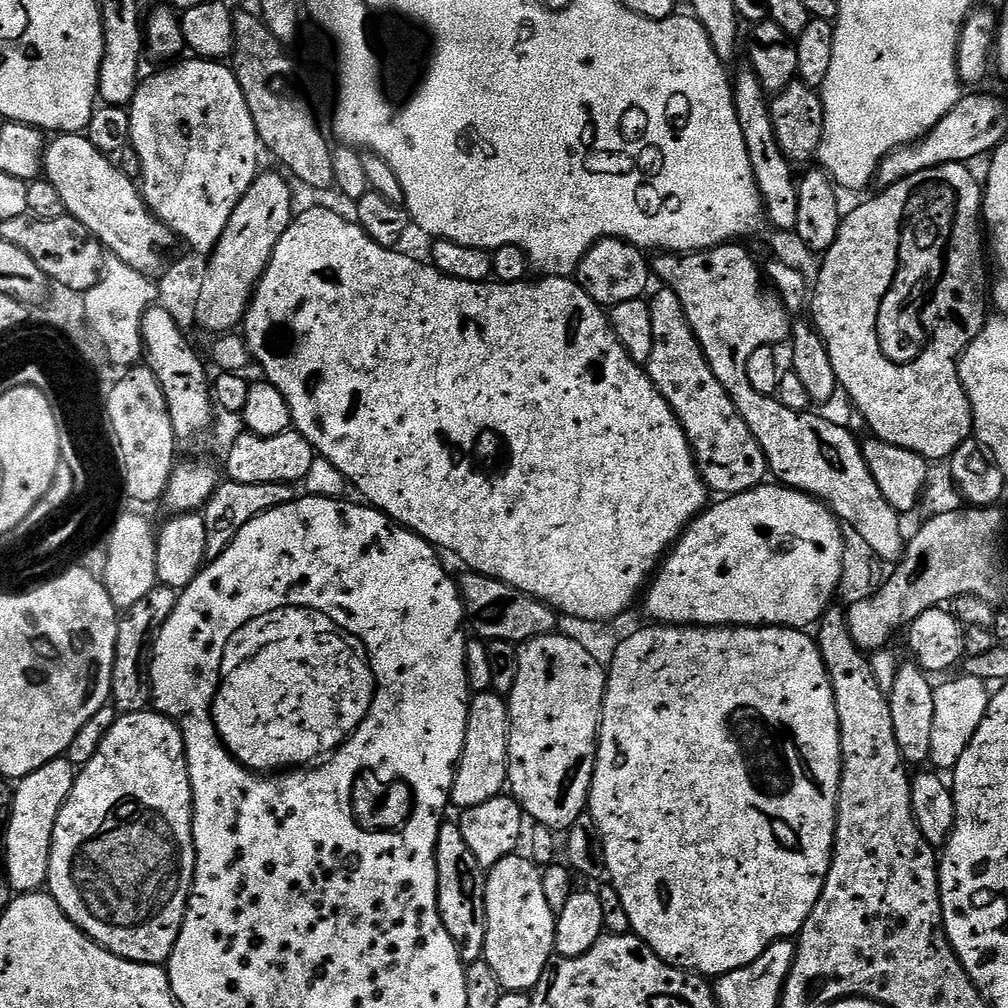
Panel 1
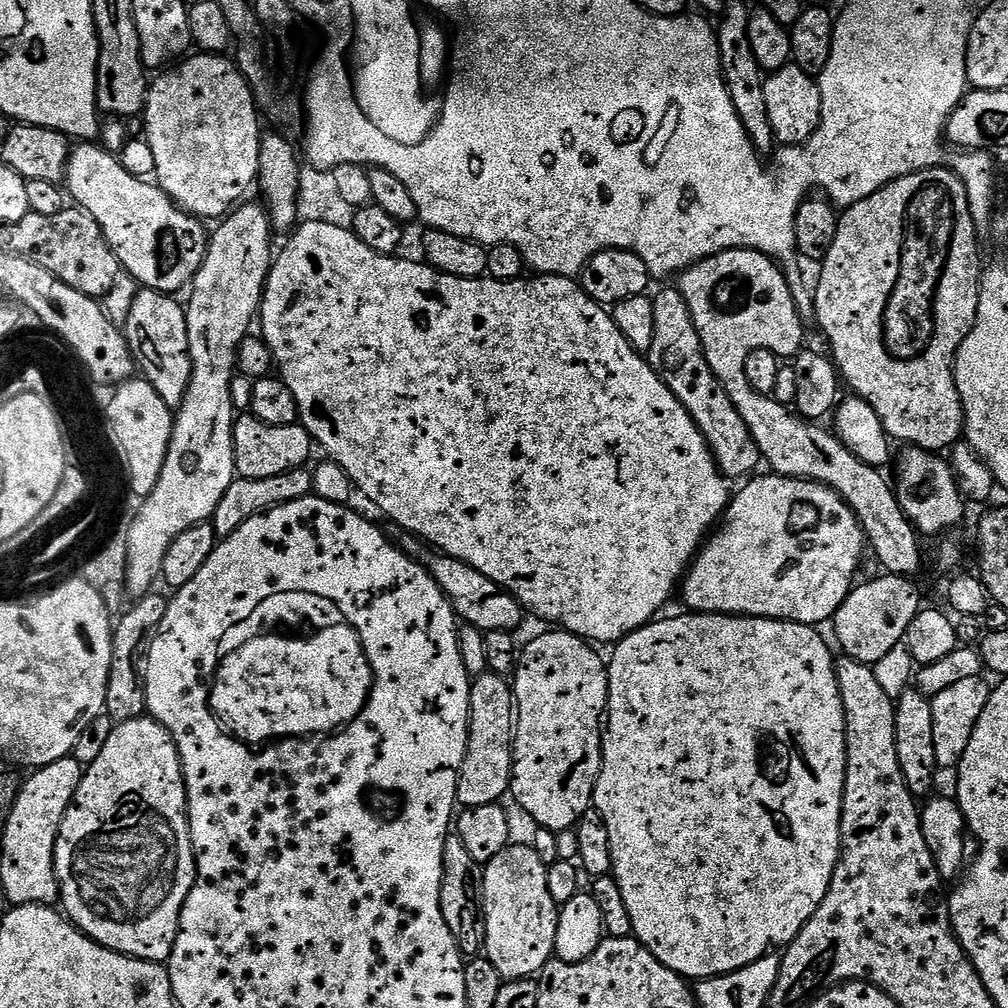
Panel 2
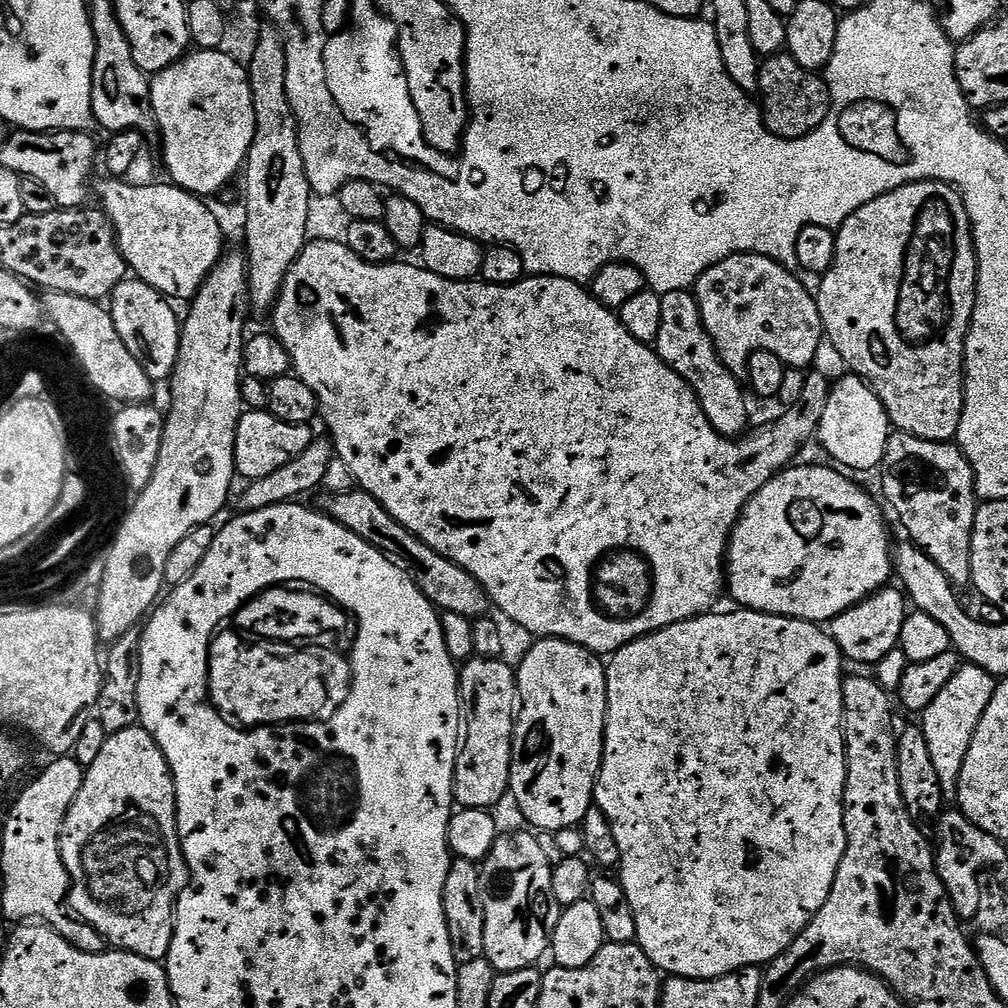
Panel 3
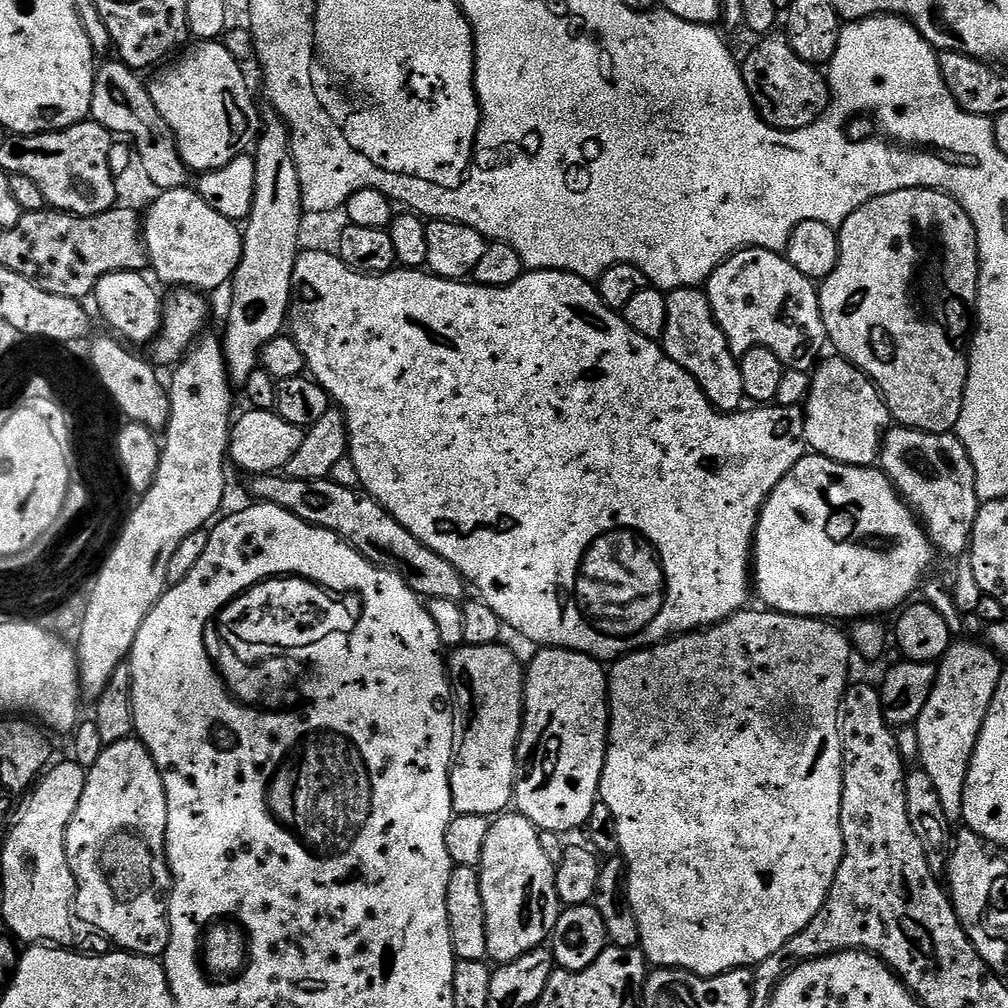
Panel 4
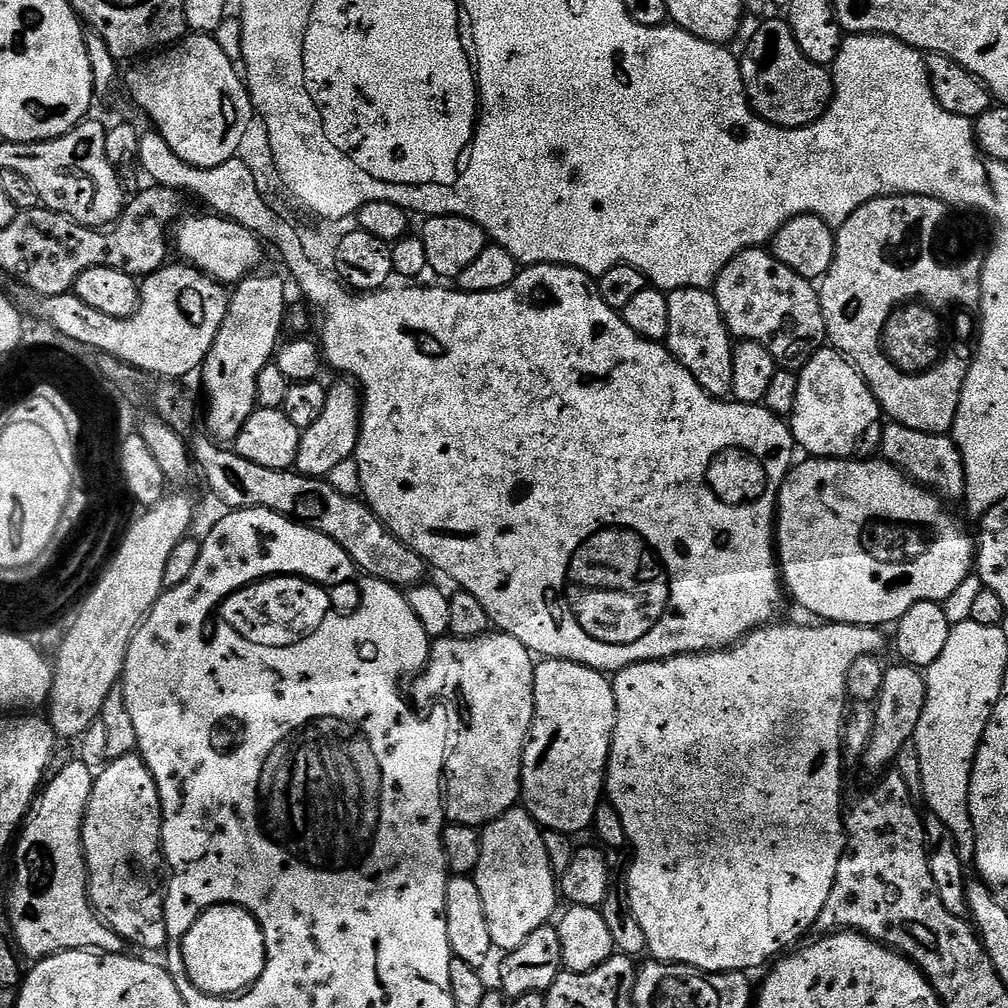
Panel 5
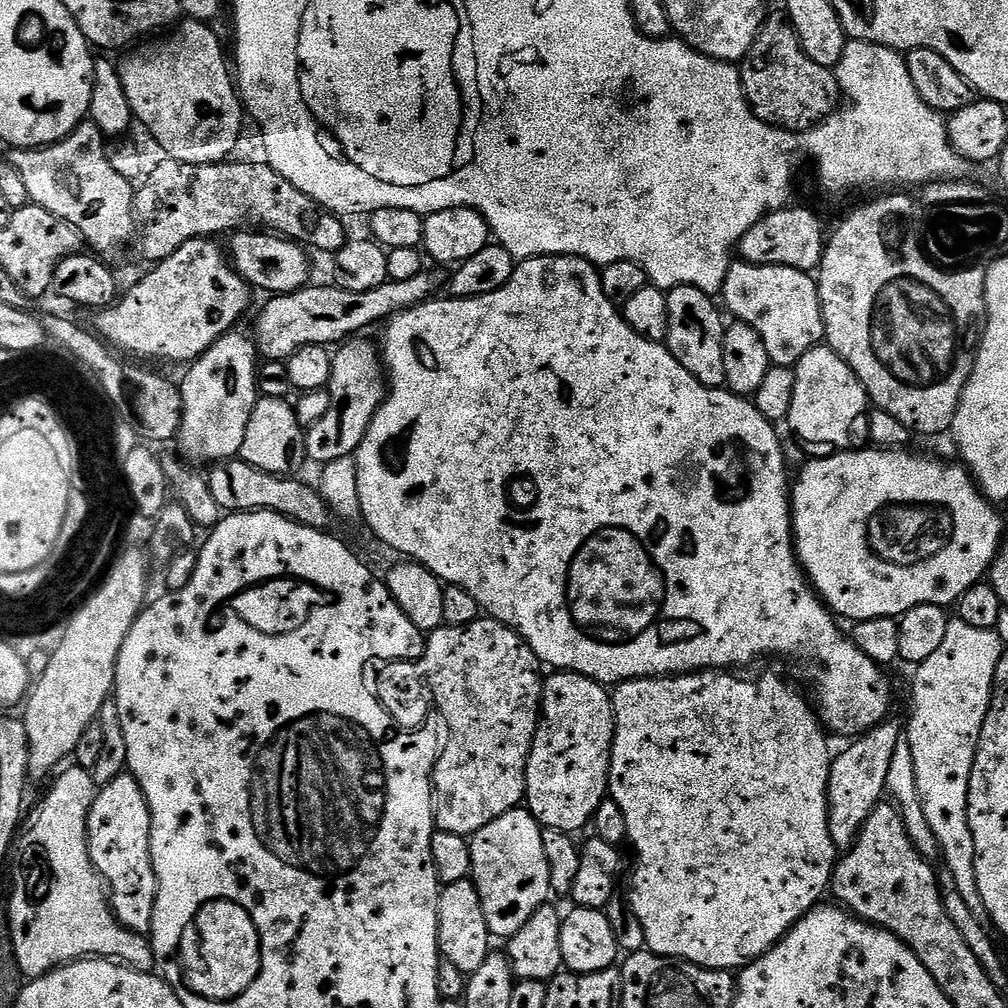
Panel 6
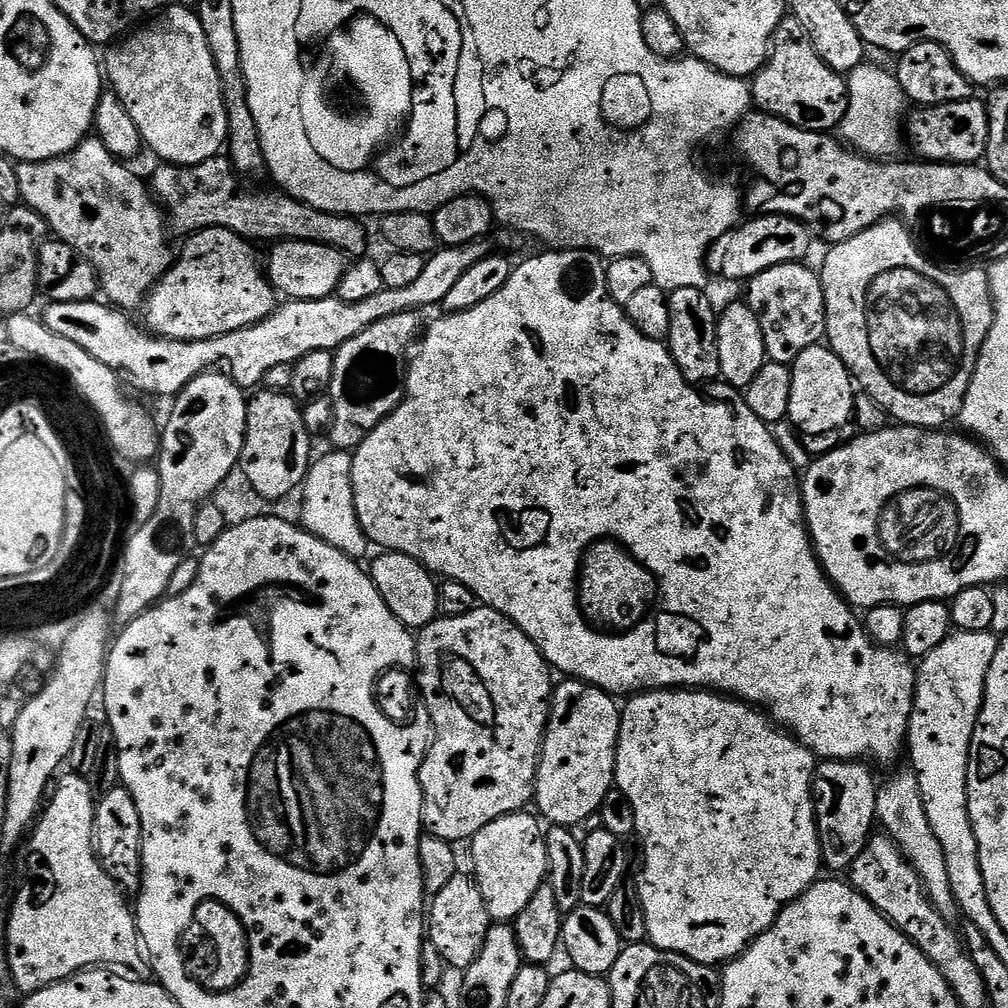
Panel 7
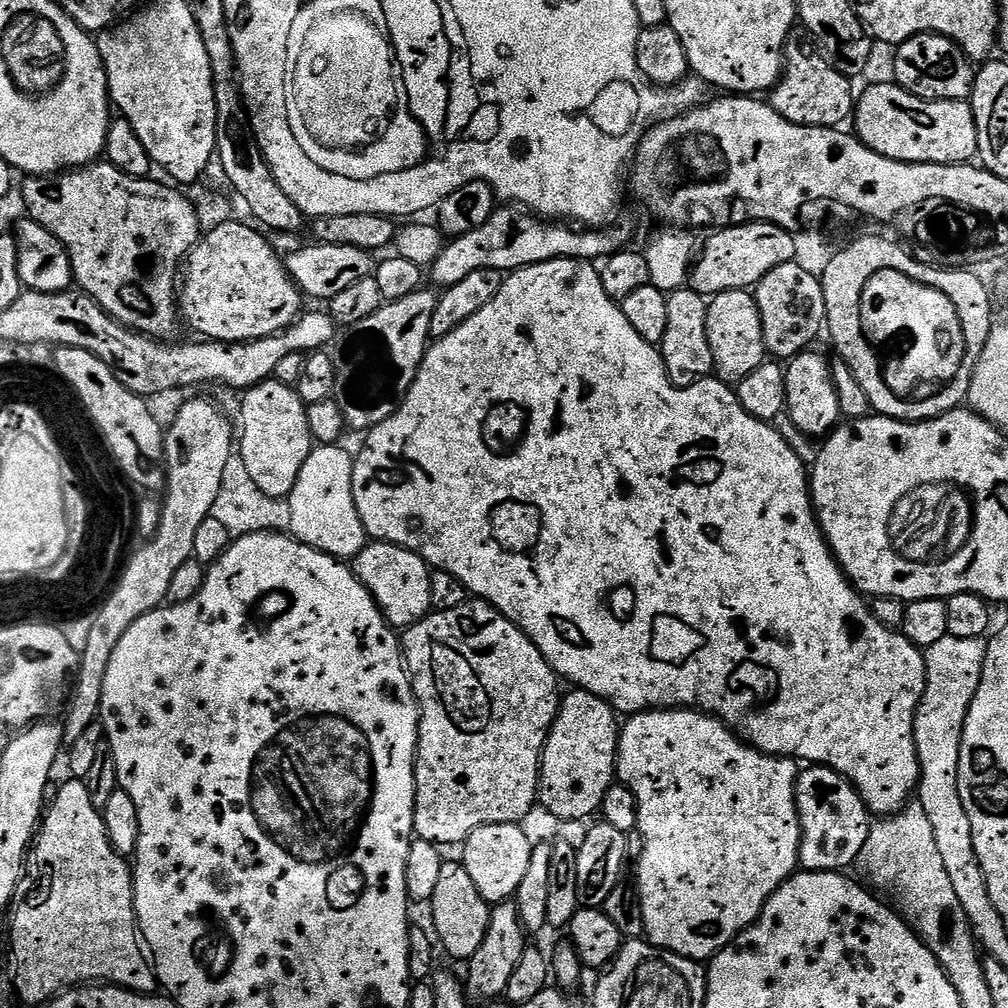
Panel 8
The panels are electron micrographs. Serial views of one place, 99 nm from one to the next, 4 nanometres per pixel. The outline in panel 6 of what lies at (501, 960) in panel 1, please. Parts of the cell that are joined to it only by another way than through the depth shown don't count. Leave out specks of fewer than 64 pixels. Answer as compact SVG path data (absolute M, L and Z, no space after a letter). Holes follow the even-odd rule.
M527 807L512 808L506 814L494 818L482 830L472 833L472 875L470 877L482 898L482 914L486 914L486 926L493 937L510 938L522 930L530 914L543 904L549 903L552 887L550 886L550 866L546 862L546 850L542 846L544 828L532 817Z

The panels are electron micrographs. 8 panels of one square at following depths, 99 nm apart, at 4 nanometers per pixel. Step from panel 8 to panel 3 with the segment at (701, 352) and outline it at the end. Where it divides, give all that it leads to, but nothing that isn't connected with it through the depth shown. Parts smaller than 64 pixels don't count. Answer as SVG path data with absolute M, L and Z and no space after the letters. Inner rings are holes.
M691 291L671 292L661 296L660 301L662 326L658 326L658 338L654 345L656 353L691 386L696 397L700 399L710 426L714 426L720 436L739 438L745 435L750 428L748 404L744 401L745 389L742 384L740 389L740 384L736 381L737 375L718 358L714 342L702 322L695 295Z

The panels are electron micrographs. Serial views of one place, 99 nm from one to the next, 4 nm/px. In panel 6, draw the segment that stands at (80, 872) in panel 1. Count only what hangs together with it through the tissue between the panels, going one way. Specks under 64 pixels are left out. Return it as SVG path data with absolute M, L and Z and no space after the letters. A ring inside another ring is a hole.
M131 774L114 778L97 791L88 815L88 853L105 882L116 921L139 936L148 936L156 901L156 875L150 854L150 810Z

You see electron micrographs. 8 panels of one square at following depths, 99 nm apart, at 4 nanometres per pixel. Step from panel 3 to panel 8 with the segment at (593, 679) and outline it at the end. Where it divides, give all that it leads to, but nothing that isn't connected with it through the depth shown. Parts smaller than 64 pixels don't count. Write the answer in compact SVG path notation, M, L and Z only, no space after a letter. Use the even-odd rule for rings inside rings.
M572 690L568 697L559 701L556 710L556 720L552 724L552 728L548 732L548 740L544 743L544 755L540 761L540 790L538 793L539 803L544 804L544 808L552 816L557 816L560 820L584 820L587 816L592 816L601 811L604 799L606 798L606 790L617 779L616 775L616 741L618 739L618 719L617 713L608 705L608 701L598 698L594 694L583 690Z

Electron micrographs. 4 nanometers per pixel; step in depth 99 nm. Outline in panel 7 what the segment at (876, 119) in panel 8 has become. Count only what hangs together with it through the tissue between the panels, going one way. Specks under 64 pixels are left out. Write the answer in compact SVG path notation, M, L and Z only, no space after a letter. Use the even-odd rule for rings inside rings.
M969 98L957 104L920 106L906 120L906 136L928 162L974 164L985 159L988 151L988 105L983 99Z

